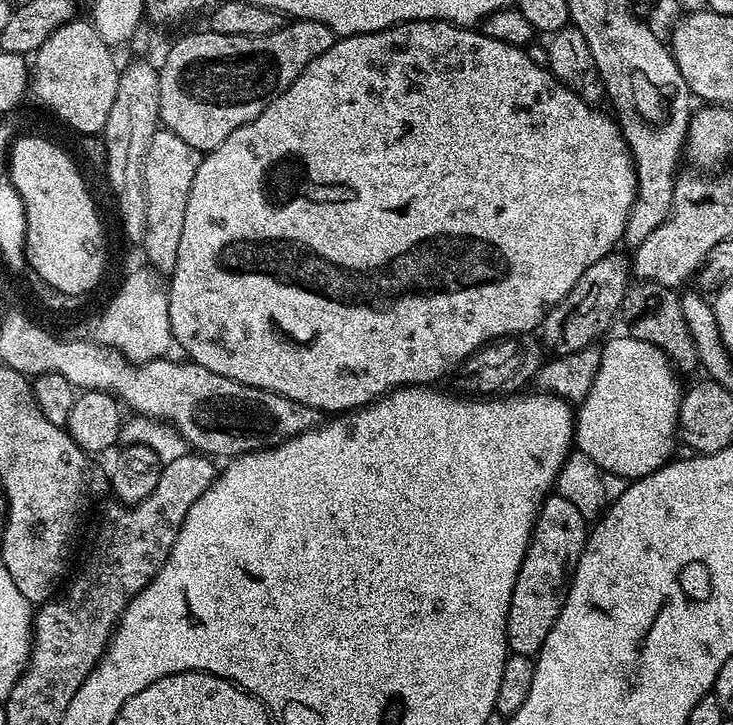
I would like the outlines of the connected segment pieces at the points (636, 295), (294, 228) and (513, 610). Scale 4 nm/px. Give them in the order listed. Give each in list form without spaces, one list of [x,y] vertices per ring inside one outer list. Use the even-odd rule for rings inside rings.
[[[640,280],[629,287],[624,301],[620,303],[620,316],[628,319],[627,335],[658,346],[658,350],[665,352],[669,361],[683,373],[682,371],[697,371],[700,359],[698,350],[695,349],[694,338],[690,334],[690,327],[683,317],[680,299],[671,288],[649,280]]]
[[[411,20],[370,34],[357,32],[341,35],[336,43],[330,46],[330,50],[326,50],[326,54],[318,54],[318,58],[310,61],[306,70],[302,70],[302,74],[298,74],[298,78],[294,78],[288,89],[278,94],[278,98],[274,98],[274,102],[270,102],[270,106],[266,106],[266,110],[262,110],[258,118],[234,130],[234,134],[230,134],[226,142],[222,142],[214,151],[207,153],[200,161],[198,174],[194,174],[194,182],[186,198],[186,218],[182,221],[182,238],[178,238],[178,258],[166,284],[172,339],[178,348],[188,355],[185,357],[193,364],[206,366],[206,370],[214,370],[214,374],[222,374],[222,378],[270,390],[294,402],[302,402],[306,406],[317,408],[322,414],[343,414],[362,408],[365,404],[393,392],[395,388],[428,386],[433,382],[440,382],[436,380],[442,379],[448,371],[451,373],[459,369],[473,352],[485,344],[505,336],[528,334],[539,329],[543,325],[544,317],[554,305],[562,302],[566,294],[570,294],[574,282],[578,282],[578,278],[582,278],[582,274],[590,270],[594,262],[608,255],[623,241],[626,218],[636,197],[636,168],[632,164],[632,155],[624,141],[624,135],[620,133],[620,125],[615,119],[607,111],[599,112],[601,110],[599,107],[578,98],[578,94],[574,94],[574,90],[570,90],[561,80],[557,80],[543,63],[535,64],[526,53],[524,48],[515,48],[506,42],[498,42],[472,26],[448,24],[444,20]]]
[[[555,494],[545,496],[532,527],[532,537],[522,558],[518,578],[514,582],[514,594],[510,598],[506,622],[509,653],[530,657],[539,653],[546,642],[546,634],[550,634],[554,622],[558,622],[558,614],[562,614],[572,571],[578,566],[578,558],[582,558],[589,531],[589,521],[584,520],[577,508],[571,502],[566,502],[566,498]]]

